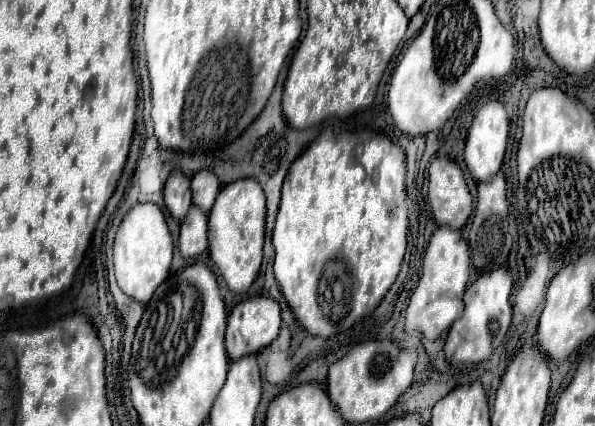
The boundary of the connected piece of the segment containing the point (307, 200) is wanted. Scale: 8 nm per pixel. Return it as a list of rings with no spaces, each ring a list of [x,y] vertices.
[[[331,130],[319,134],[309,146],[307,150],[303,150],[303,154],[299,154],[293,164],[289,166],[289,172],[285,176],[283,188],[281,188],[281,204],[279,204],[279,214],[277,214],[277,222],[273,228],[273,246],[275,246],[275,278],[281,286],[283,296],[287,298],[287,304],[291,306],[295,318],[299,320],[299,324],[315,336],[333,336],[345,328],[351,328],[359,318],[371,314],[375,310],[375,306],[383,300],[383,296],[387,294],[387,290],[393,286],[399,270],[401,270],[401,262],[405,256],[405,248],[407,248],[407,226],[409,226],[409,208],[407,208],[406,198],[406,164],[405,152],[403,148],[399,148],[397,144],[393,144],[385,134],[381,132],[371,132],[371,130],[363,130],[363,132],[345,132],[345,134],[335,135]]]

